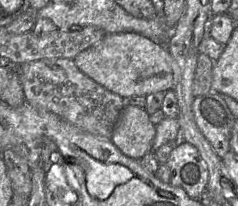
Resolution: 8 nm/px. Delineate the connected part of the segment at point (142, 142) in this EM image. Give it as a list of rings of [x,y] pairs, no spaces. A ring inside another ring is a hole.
[[[125,105],[114,126],[111,140],[114,145],[126,156],[140,160],[152,150],[152,143],[156,135],[156,125],[150,119],[144,108]]]

